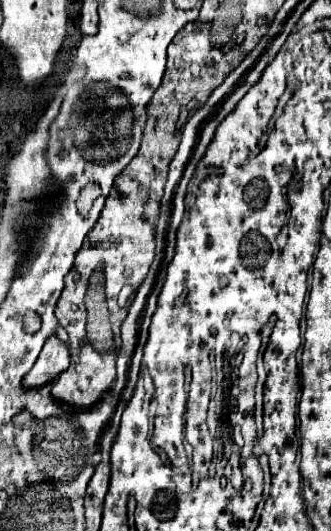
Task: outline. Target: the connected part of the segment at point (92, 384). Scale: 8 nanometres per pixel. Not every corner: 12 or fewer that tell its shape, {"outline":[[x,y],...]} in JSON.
{"outline":[[57,307],[71,365],[51,393],[91,407],[117,379],[115,353],[97,353],[81,307]]}

